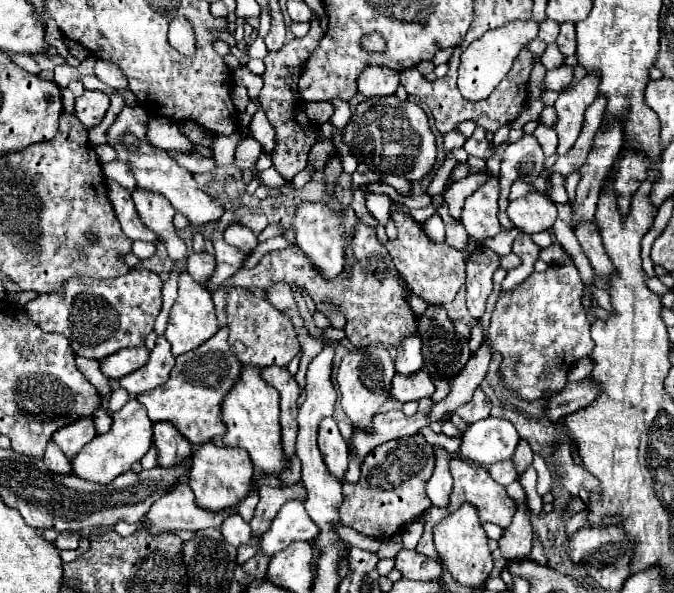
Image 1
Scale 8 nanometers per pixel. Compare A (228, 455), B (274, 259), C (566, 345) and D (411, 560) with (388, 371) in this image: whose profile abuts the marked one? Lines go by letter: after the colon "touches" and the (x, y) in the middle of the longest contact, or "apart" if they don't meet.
A: apart
B: touches (372, 344)
C: touches (373, 425)
D: apart

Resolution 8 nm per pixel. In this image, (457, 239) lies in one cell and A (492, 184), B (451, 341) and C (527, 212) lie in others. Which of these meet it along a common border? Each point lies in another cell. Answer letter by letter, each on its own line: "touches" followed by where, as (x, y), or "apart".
A: touches (465, 230)
B: apart
C: apart

